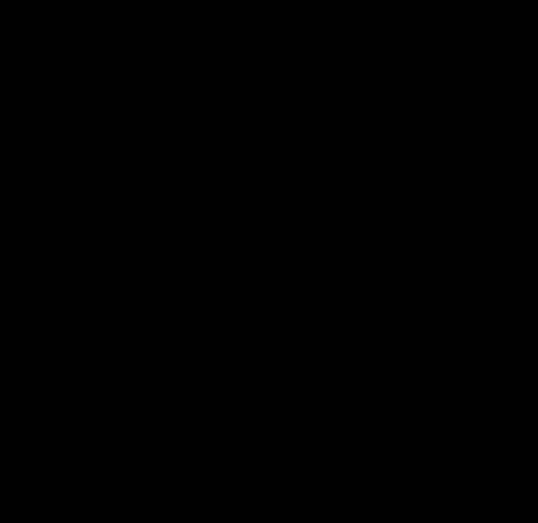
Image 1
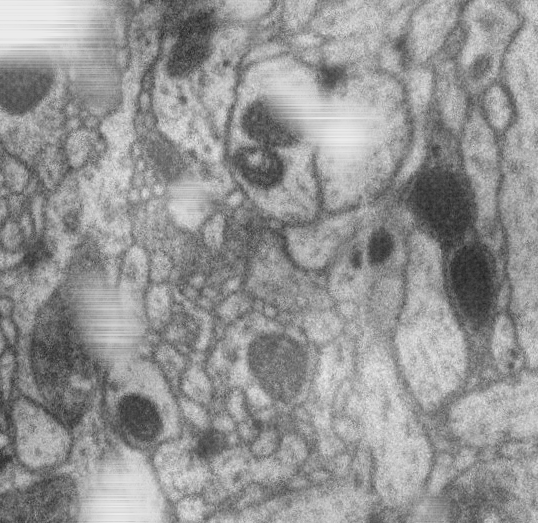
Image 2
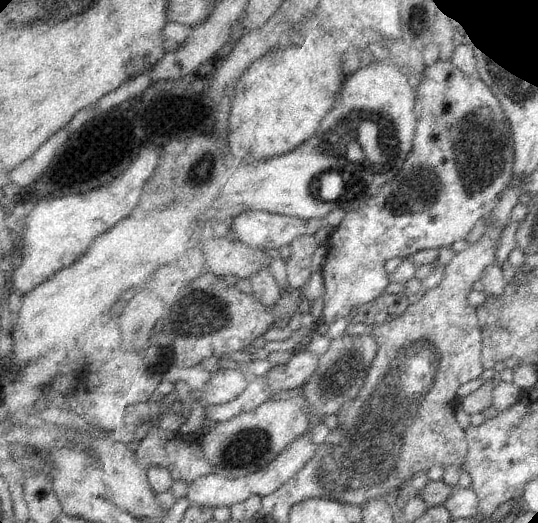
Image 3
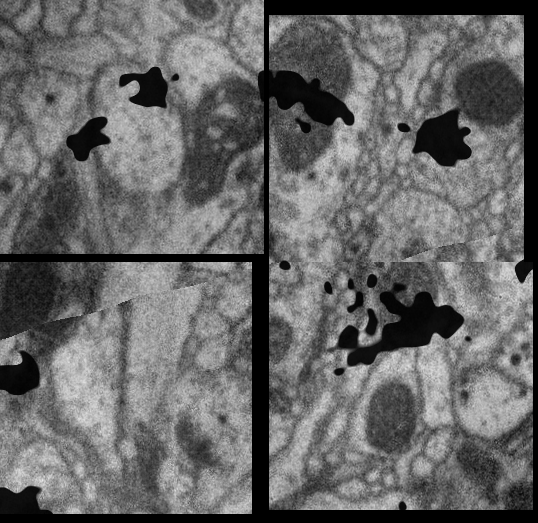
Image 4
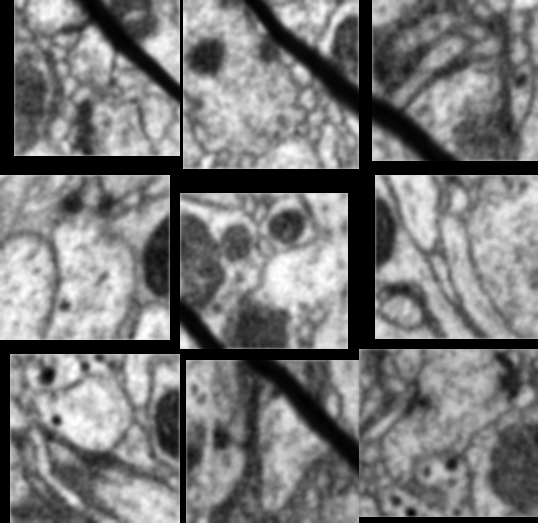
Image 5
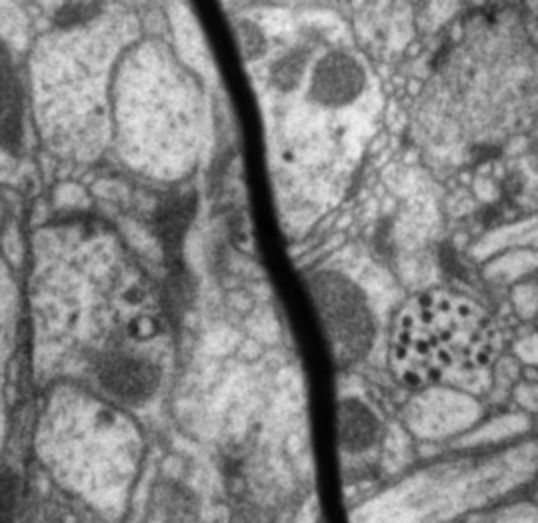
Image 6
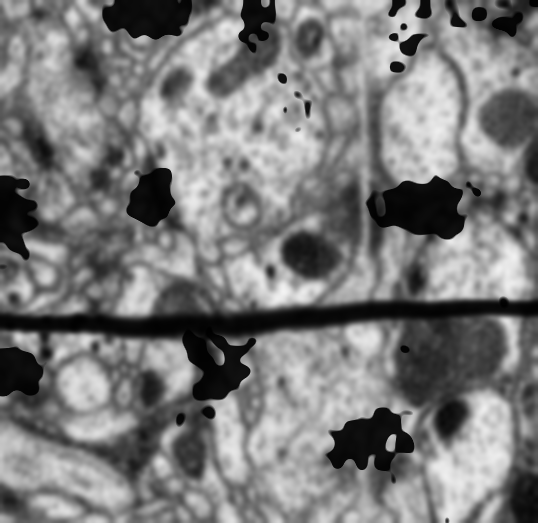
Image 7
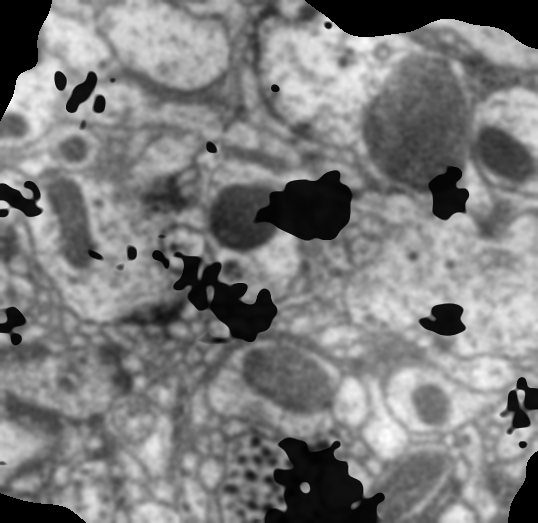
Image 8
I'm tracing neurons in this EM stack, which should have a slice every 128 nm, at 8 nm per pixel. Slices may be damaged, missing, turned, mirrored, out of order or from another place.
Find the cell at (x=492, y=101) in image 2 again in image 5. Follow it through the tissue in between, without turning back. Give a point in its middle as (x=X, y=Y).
(x=156, y=333)

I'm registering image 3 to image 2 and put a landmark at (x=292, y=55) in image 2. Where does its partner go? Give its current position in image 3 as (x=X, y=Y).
(x=399, y=83)

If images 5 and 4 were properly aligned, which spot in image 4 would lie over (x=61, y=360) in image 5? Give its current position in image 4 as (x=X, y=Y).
(x=510, y=350)

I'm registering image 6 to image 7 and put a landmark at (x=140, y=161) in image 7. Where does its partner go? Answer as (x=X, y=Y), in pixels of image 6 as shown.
(x=374, y=146)

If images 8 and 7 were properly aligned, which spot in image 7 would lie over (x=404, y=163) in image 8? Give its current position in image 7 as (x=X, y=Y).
(x=415, y=337)

